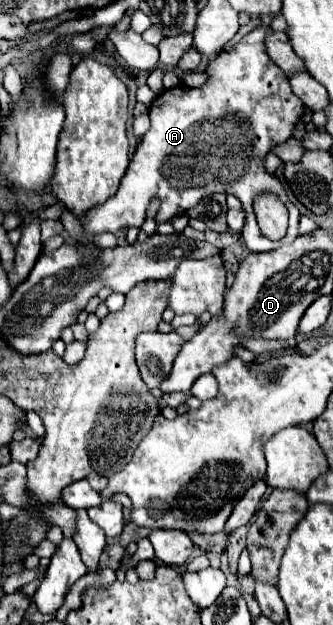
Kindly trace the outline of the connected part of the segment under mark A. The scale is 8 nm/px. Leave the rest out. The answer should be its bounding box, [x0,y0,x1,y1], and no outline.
[83,27,305,253]

